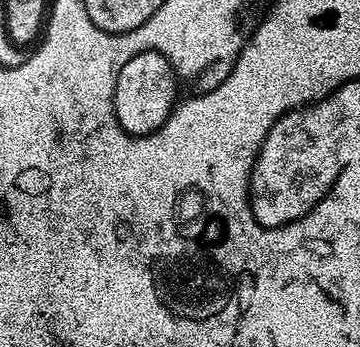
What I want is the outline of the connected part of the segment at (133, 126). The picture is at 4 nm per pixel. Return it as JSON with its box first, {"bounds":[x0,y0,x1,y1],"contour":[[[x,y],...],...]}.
{"bounds":[115,51,177,135],"contour":[[[146,51],[133,57],[133,61],[125,61],[125,69],[121,69],[121,77],[117,77],[115,90],[115,116],[121,129],[130,135],[151,135],[159,130],[176,106],[175,82],[177,76],[171,61],[160,51]]]}

